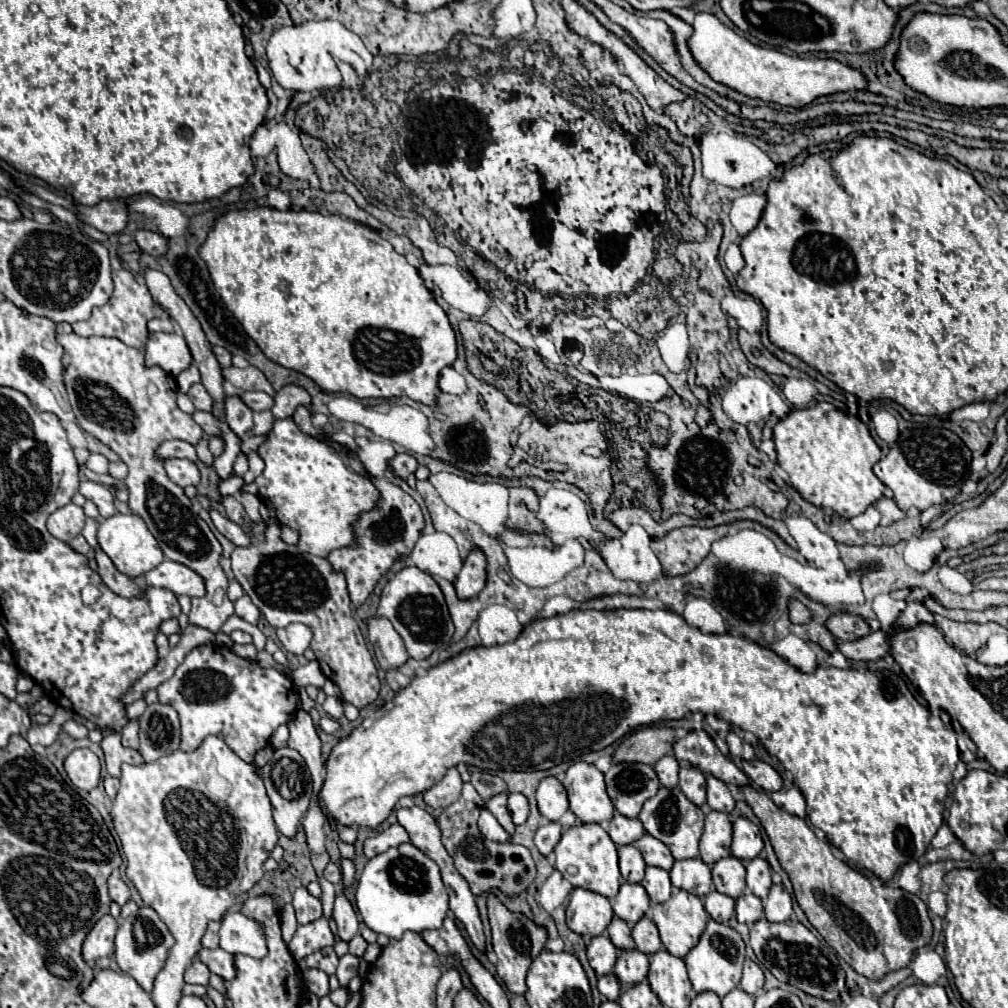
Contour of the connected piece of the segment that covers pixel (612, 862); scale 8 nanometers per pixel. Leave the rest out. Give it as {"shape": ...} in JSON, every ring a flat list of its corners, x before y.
{"shape":[[576,824,576,826,572,826,570,830,566,830,562,834,560,842,554,848,554,854,556,854,556,868,562,872,562,876,574,888,584,888,584,890,602,894,606,898,614,898,618,894,622,876,618,870,616,846,600,824]]}

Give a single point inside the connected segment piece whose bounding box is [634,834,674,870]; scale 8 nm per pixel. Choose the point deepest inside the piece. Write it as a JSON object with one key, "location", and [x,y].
{"location":[656,854]}

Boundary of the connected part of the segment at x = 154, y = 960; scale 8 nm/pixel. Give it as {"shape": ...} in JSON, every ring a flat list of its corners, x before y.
{"shape":[[144,906,138,910,136,916,128,916,124,924,116,932,116,962,124,974,134,978,146,992,152,990,152,982,156,974,164,968,164,962,168,958,168,950,174,944,174,938,166,924,158,918,158,914]]}

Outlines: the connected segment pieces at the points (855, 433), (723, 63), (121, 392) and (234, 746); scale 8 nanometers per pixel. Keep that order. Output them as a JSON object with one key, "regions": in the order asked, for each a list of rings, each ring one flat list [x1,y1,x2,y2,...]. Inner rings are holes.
{"regions":[[[828,402,794,408,774,426,778,464,790,478,790,486,810,504,832,508,844,518,862,514,884,496,884,484,872,472,882,452,860,418,844,414]],[[698,12,692,22,692,36,686,40,694,62,714,80,750,98,760,98,766,102,776,102,780,106,802,108,818,96,864,90,866,78,862,72,838,62,838,60,808,60,800,56,788,56,772,48,760,48,746,38,738,36,734,30,724,26,714,14]],[[56,334,56,340,64,348,64,382,78,424,126,462,128,476,124,484,130,492,128,506,146,522,164,556,202,576,206,596,192,598,188,622,218,632,228,616,234,614,234,604,226,596,228,578,220,566,222,546,210,526,200,516,192,514,188,496,166,476,162,462,154,456,154,450,166,440,184,440,196,446,204,430,190,414,176,406,176,380,158,366,146,368,144,354,136,348,126,346,118,338,102,336,82,338,76,334]],[[218,644,194,648,174,676,158,686,158,696,162,704,170,704,180,716,180,750,194,752,206,736,218,736,244,762,252,762,256,752,268,746,276,728,288,722,298,708,298,692,284,672,262,668]]]}

